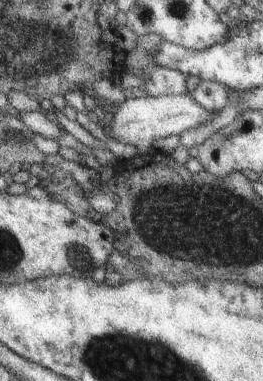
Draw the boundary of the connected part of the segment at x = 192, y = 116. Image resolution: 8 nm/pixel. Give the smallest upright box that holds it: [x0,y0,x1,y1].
[106,93,214,153]

